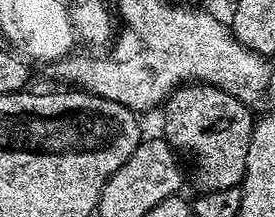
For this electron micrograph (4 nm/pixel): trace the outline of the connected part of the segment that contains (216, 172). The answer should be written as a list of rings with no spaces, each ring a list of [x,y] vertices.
[[[184,84],[168,96],[161,113],[167,117],[162,137],[176,154],[191,158],[189,178],[195,181],[196,191],[233,188],[242,183],[253,125],[253,114],[246,104],[216,86]]]

